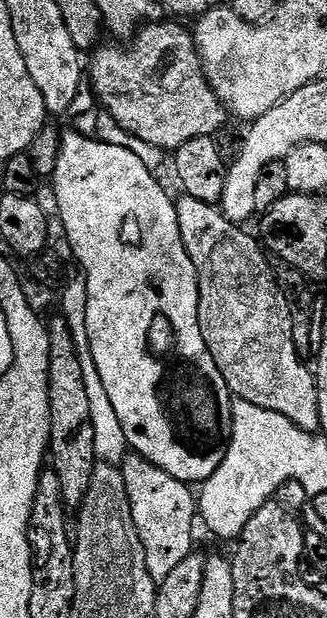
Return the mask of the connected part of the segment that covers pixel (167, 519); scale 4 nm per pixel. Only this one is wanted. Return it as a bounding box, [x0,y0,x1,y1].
[122,453,198,584]

